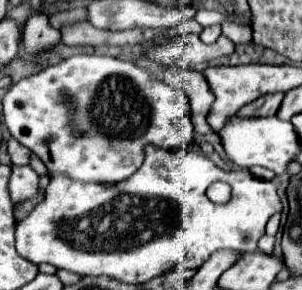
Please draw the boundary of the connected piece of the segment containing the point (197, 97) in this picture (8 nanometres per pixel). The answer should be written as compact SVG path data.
M165 67L165 69L153 71L153 75L157 79L161 79L163 83L167 83L169 87L183 89L191 101L191 115L193 115L195 133L199 137L211 133L211 127L207 125L207 113L209 113L209 107L213 103L213 93L209 91L209 85L207 85L203 73L199 73L195 69Z

